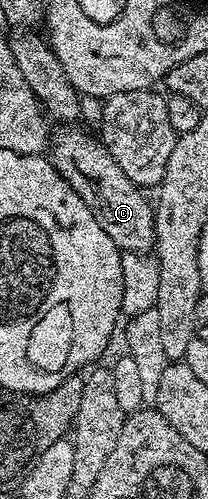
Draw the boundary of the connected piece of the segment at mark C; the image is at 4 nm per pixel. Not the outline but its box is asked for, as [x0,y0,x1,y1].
[50,126,156,253]

